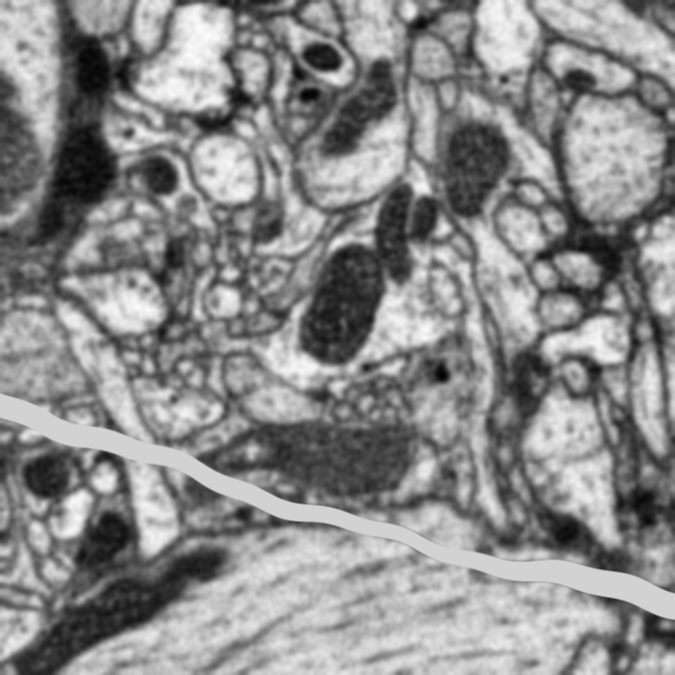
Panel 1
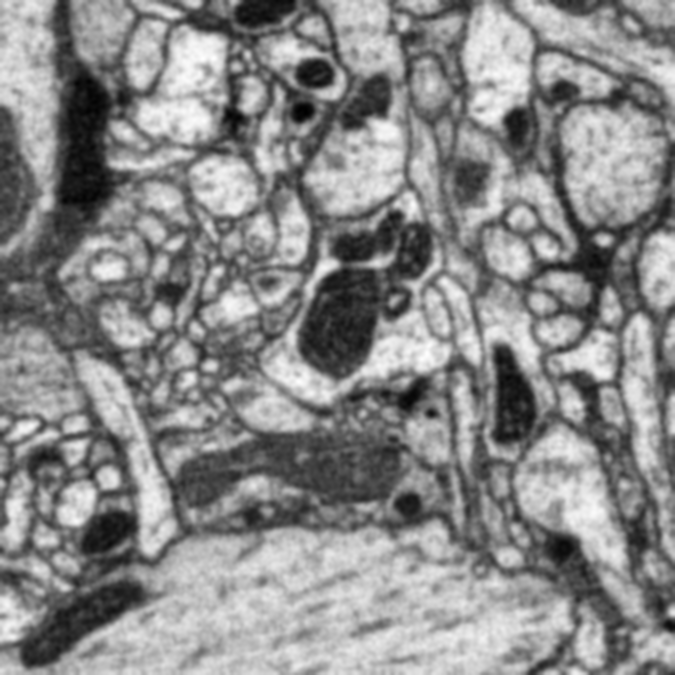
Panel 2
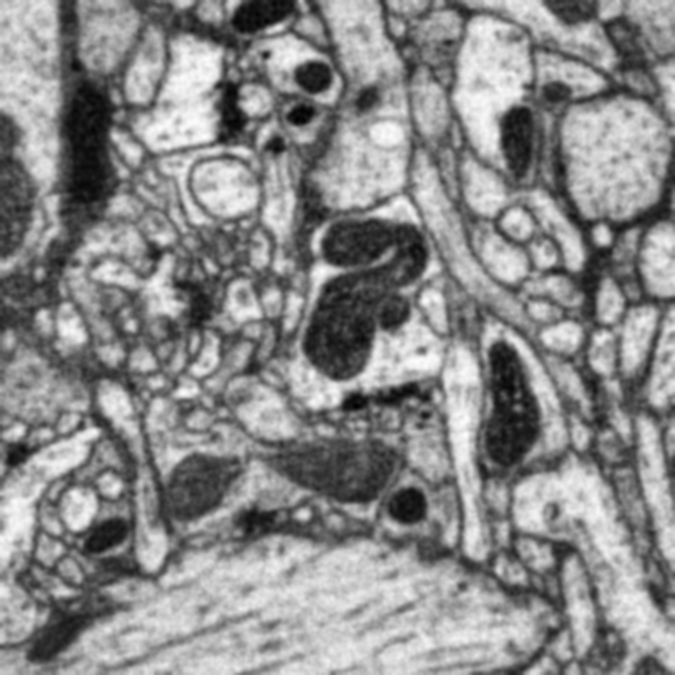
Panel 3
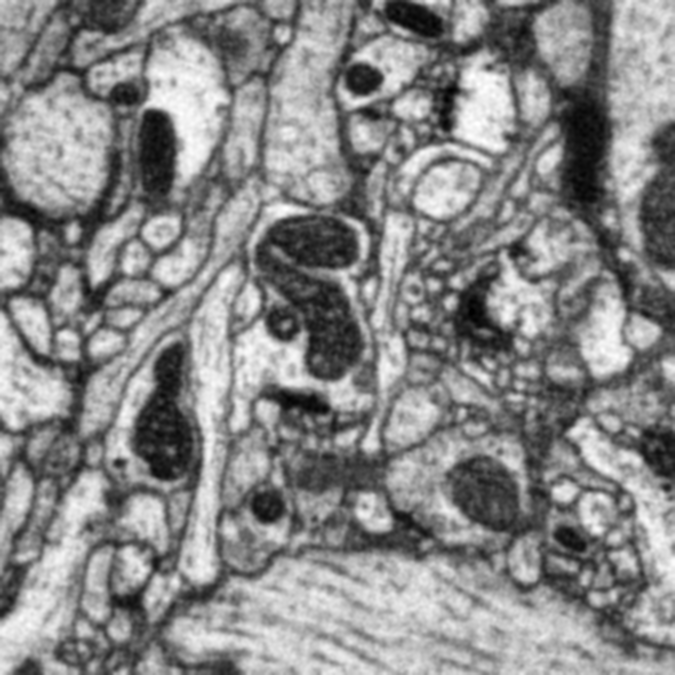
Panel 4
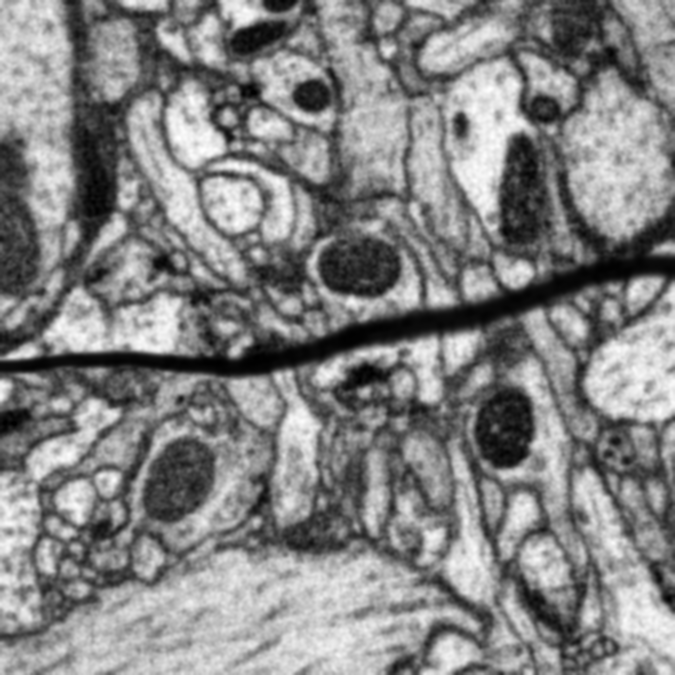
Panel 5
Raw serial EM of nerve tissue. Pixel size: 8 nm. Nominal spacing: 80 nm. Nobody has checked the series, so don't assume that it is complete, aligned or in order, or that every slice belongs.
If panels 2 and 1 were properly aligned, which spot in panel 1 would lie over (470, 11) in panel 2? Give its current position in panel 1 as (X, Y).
(472, 3)

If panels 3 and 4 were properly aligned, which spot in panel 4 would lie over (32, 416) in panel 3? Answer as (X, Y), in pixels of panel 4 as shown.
(642, 416)

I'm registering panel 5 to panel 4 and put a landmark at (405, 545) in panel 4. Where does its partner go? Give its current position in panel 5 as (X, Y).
(266, 525)

